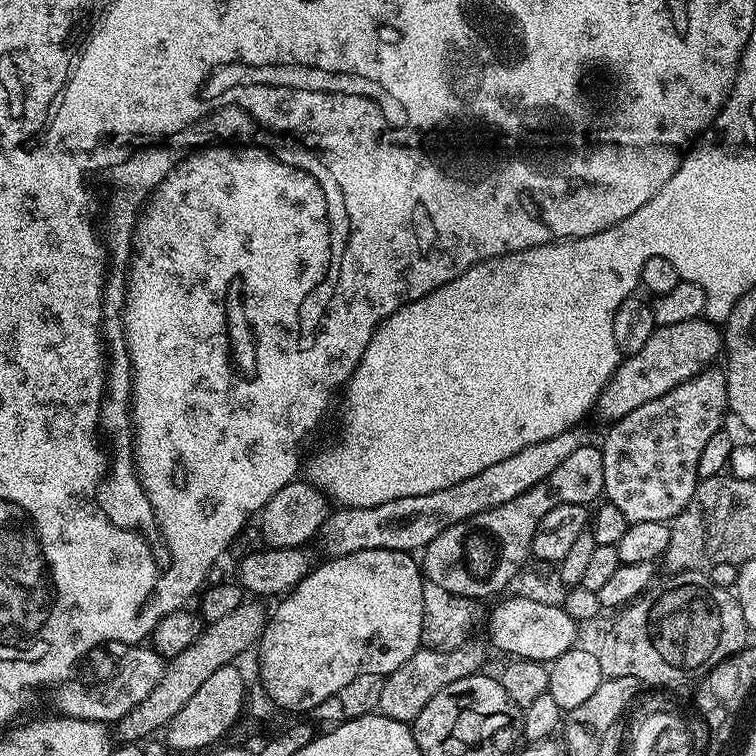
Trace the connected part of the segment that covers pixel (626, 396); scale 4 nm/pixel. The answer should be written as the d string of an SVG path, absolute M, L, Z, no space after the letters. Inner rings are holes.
M701 318L690 322L674 322L674 326L657 326L638 354L623 357L596 399L595 407L600 408L608 422L620 420L630 410L662 398L670 390L682 386L701 372L709 371L716 359L721 359L724 337L721 329L711 319Z

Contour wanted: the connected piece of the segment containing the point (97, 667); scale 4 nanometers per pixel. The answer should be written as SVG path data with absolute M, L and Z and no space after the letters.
M104 646L93 648L79 665L78 675L59 685L59 711L63 715L111 725L134 710L134 706L138 706L138 702L142 702L142 698L146 698L154 686L158 686L166 660L155 648L128 646L120 650L117 656L112 652L115 651Z

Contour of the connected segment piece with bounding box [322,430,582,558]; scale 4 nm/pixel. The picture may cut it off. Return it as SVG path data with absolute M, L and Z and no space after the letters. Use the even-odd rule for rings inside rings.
M576 430L559 432L554 438L534 442L534 446L518 450L518 454L510 454L510 458L502 458L502 462L486 466L486 470L474 474L474 478L466 478L466 482L454 482L454 486L446 486L446 490L434 490L434 494L394 498L394 502L382 502L382 506L369 508L337 507L324 520L323 555L331 558L354 554L358 550L398 550L411 553L423 550L430 542L434 542L434 538L438 538L438 534L442 534L442 530L458 522L466 522L466 518L474 518L474 514L494 510L494 506L502 506L502 502L510 502L510 498L526 494L530 486L538 486L546 474L554 474L554 470L558 470L558 466L562 466L562 462L566 462L566 458L570 458L570 454L582 446L578 433Z

